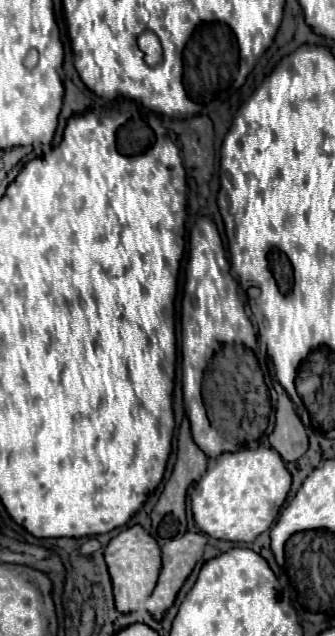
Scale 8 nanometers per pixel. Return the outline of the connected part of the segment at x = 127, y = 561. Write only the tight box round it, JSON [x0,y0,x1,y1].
[105,524,161,612]

